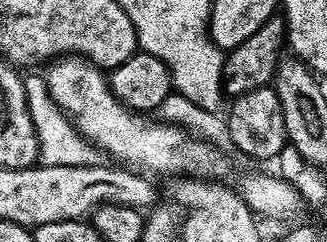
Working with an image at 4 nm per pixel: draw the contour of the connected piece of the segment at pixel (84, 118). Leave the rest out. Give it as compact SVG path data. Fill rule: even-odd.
M81 55L59 57L53 60L46 69L47 71L44 71L44 78L52 101L56 101L56 105L74 122L75 129L89 143L94 144L99 152L106 154L107 151L112 158L118 159L114 161L117 161L119 164L129 165L131 168L141 169L143 172L153 173L155 176L197 177L200 179L213 179L215 181L222 181L227 178L225 175L230 171L230 159L226 153L205 140L199 139L194 134L190 134L189 131L180 126L155 121L145 114L131 111L129 107L124 106L110 92L110 80L104 74L103 68L97 67L89 59L83 59Z

